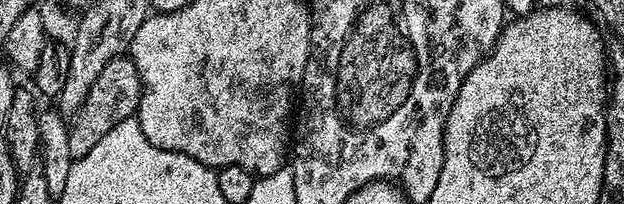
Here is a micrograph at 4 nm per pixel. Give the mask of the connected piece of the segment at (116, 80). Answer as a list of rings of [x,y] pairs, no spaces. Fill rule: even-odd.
[[[126,55],[112,59],[108,67],[100,71],[96,83],[92,83],[88,99],[84,99],[82,106],[69,118],[68,147],[72,147],[75,155],[92,151],[92,147],[96,147],[96,143],[100,143],[100,139],[104,139],[104,135],[108,135],[108,131],[116,127],[116,123],[131,120],[137,114],[141,98],[142,80],[134,62]]]

